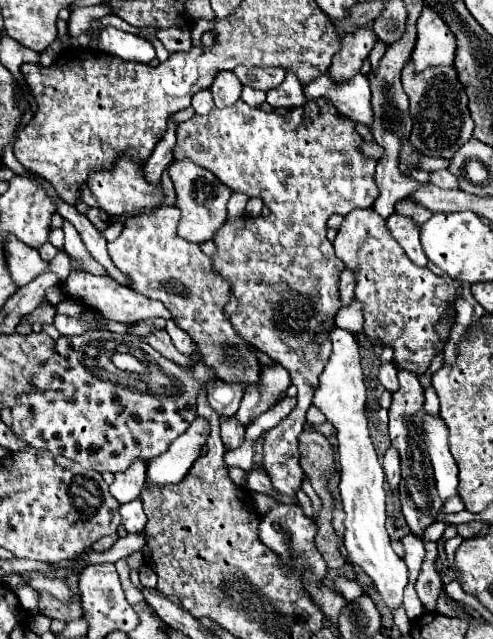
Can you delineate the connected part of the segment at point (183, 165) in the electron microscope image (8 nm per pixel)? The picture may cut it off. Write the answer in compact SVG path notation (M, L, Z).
M174 161L168 167L170 179L176 189L176 207L180 209L182 217L178 223L178 237L190 241L190 243L204 243L214 237L214 233L226 223L226 203L232 195L232 189L222 185L210 171L194 165L192 161Z

